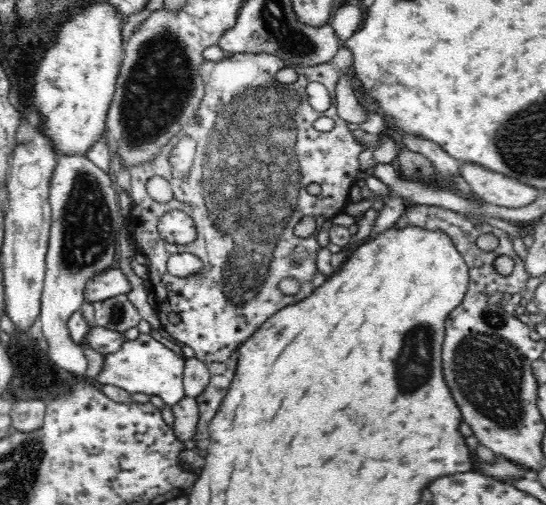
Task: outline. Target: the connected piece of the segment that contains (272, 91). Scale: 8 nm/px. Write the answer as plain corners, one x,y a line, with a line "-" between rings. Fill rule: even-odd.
342,47
335,58
329,62
324,62
321,64
314,64
311,66
303,66
293,61
282,60
277,54
267,54
265,52
259,54
251,53
237,53
231,58
225,58
224,60
217,62
207,62
203,61
200,64
201,80
203,81
203,89
205,89
205,94
203,98
199,101
199,104
194,110
194,115
191,119
187,121
187,124
182,126
182,129
177,132
176,136
169,138
167,142
161,146
158,150
159,154
155,154
155,160
151,162
143,162
143,164
135,164
130,166
130,197
132,198
132,203
130,206
130,214
127,219
129,226
131,227
131,234
136,242
138,252
148,256
150,264
148,266
148,280
151,284
151,290
157,295
157,303
154,306
160,320
161,328
165,329
169,336
176,342
179,341
183,344
189,346
193,349
194,356
199,360
203,361
210,372
209,384
205,387
205,390
196,396
196,401
198,402
199,418
195,429
195,434
192,436
194,442
203,442
209,438
209,425
213,416
217,412
218,406
221,404
222,398
226,395
227,390
229,390
231,381
233,380
235,374
235,366
238,360
237,350
247,342
248,338
251,338
257,330
273,316
277,314
280,310
283,310
285,306
291,306
293,304
299,303
303,299
309,298
310,294
314,292
313,286
313,276
317,274
318,269
315,264
317,255
322,249
317,241
317,236
319,236
319,231
314,232
308,238
297,237
297,234
293,233
296,222
300,218
307,214
315,215
318,218
317,228
321,229
322,224
327,222
327,220
333,219
337,214
343,212
346,205
349,203
349,191
356,184
359,174
361,174
361,162
359,160
359,155
363,150
366,149
366,141
364,137
358,132
357,129
352,128
347,122
345,122
337,112
337,108
332,107
327,110
327,112
319,112
315,110
305,98
307,86
311,82
319,82
323,84
330,93
335,97
337,95
337,86
340,84
341,76
345,76
349,70
353,70
354,55
351,49
-
287,66
292,66
298,72
297,82
291,82
291,84
281,85
277,81
277,72
287,68
-
323,116
328,116
331,120
335,121
335,126
332,131
321,133
313,129
313,124
319,118
-
191,136
191,138
197,141
197,155
195,162
193,162
193,168
189,172
189,178
187,180
181,180
180,178
175,178
171,169
168,167
167,158
169,158
170,150
177,143
181,137
-
161,175
173,185
173,200
167,202
167,204
159,204
155,202
148,194
145,188
146,180
150,176
-
189,252
195,254
197,258
203,261
203,271
199,274
193,274
189,278
177,278
172,274
168,273
168,268
166,267
166,262
168,258
175,253
-
283,278
297,278
300,282
300,291
294,296
287,296
281,294
279,291
278,284
283,280

